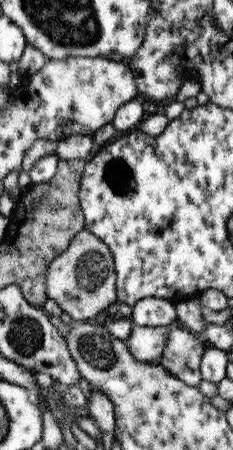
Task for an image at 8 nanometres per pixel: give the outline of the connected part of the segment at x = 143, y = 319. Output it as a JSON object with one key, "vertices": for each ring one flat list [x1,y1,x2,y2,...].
{"vertices":[[143,298,133,305,129,320,137,326,168,326,177,321,175,306,159,298]]}

